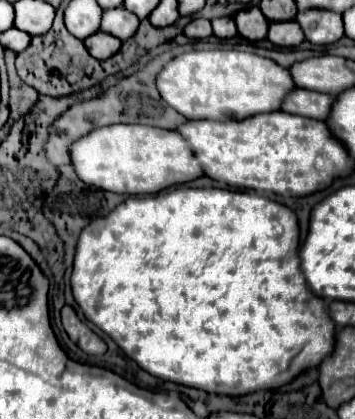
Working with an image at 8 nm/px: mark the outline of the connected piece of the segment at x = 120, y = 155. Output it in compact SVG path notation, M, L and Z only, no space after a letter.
M107 125L81 137L71 145L71 161L81 181L103 191L127 195L153 195L171 185L181 185L203 177L191 143L171 129L149 125Z

